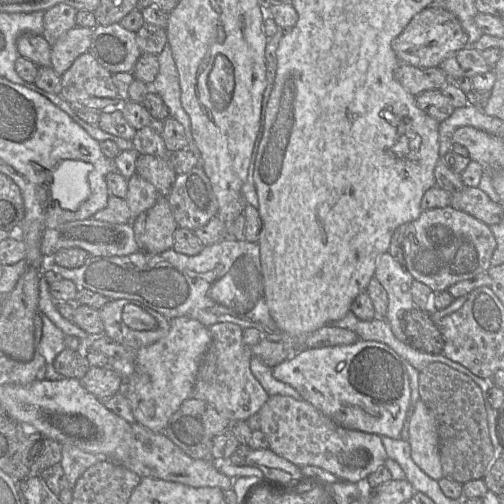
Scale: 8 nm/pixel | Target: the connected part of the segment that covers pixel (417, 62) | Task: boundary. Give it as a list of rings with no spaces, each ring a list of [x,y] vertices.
[[[430,5],[410,20],[391,46],[400,63],[429,68],[438,66],[446,57],[468,46],[468,34],[453,13]]]

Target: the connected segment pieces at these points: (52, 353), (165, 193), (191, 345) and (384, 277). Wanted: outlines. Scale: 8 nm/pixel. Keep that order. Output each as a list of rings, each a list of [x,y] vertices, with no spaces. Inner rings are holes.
[[[38,311],[38,313],[42,320],[40,350],[46,361],[46,379],[62,380],[65,377],[55,370],[53,363],[56,356],[66,348],[66,335],[43,312]]]
[[[139,154],[136,160],[136,174],[155,186],[162,197],[169,197],[176,172],[166,158]]]
[[[182,316],[170,320],[170,329],[165,337],[136,351],[135,370],[131,377],[123,382],[121,391],[129,400],[136,422],[155,433],[163,433],[171,416],[191,397],[200,363],[210,344],[209,328],[195,319]]]
[[[388,251],[378,258],[374,277],[387,293],[386,321],[394,336],[406,343],[406,336],[401,329],[400,319],[406,311],[416,307],[411,294],[414,278]]]

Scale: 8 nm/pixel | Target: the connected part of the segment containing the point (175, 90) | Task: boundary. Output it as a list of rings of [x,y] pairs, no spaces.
[[[164,46],[158,55],[159,71],[154,81],[149,84],[149,92],[158,94],[169,109],[170,117],[180,122],[186,132],[187,148],[195,155],[201,165],[200,152],[193,139],[190,120],[181,104],[179,76],[170,46]]]

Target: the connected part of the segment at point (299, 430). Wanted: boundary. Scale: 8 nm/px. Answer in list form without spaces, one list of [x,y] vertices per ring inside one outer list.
[[[273,395],[258,412],[260,430],[269,439],[269,448],[293,464],[317,466],[340,480],[363,484],[388,458],[381,436],[342,427],[307,401]]]

